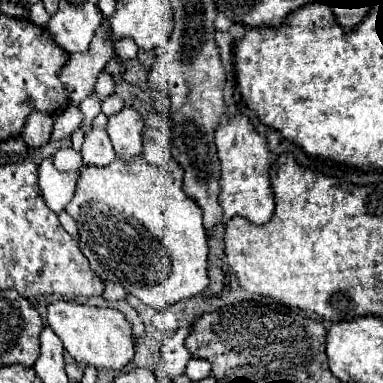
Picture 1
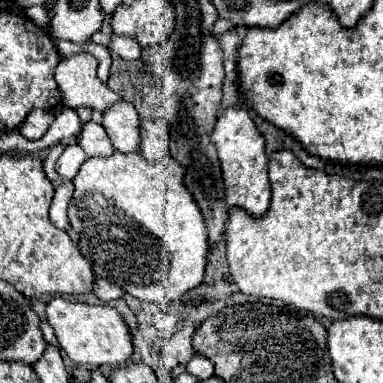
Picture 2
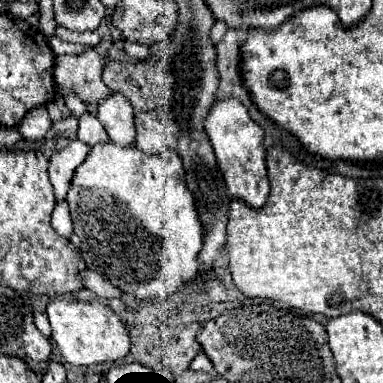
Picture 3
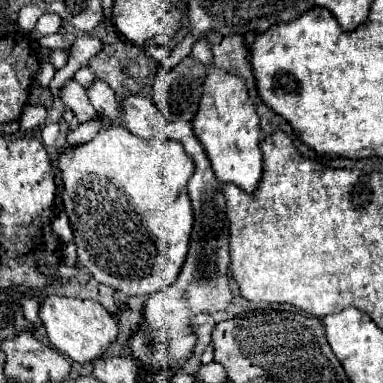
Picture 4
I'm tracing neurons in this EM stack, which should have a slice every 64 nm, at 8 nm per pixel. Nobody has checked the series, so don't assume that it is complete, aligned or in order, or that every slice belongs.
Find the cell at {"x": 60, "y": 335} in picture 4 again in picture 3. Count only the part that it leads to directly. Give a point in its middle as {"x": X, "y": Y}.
{"x": 88, "y": 333}

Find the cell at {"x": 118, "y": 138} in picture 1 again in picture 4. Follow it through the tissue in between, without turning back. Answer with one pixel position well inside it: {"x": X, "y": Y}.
{"x": 106, "y": 103}

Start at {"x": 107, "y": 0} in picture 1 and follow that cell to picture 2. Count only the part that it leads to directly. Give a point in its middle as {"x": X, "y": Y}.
{"x": 110, "y": 0}

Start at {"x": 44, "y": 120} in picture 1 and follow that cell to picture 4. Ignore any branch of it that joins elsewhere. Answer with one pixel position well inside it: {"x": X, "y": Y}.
{"x": 33, "y": 117}

